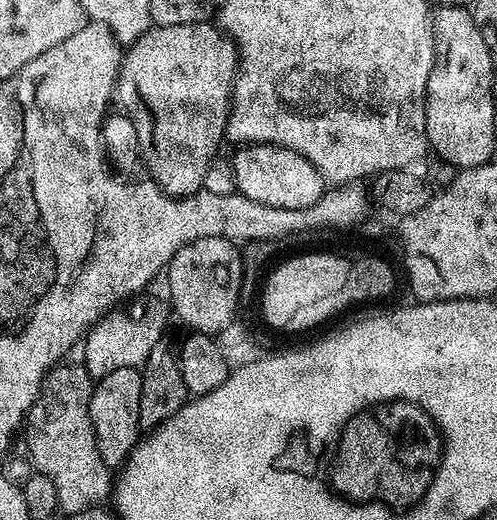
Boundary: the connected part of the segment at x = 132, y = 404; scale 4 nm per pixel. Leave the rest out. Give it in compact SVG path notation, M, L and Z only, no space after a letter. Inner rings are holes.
M135 367L115 369L102 376L92 389L90 401L90 421L94 425L94 437L102 461L110 469L123 468L132 454L132 448L141 438L138 421L138 401L142 397L142 377Z

